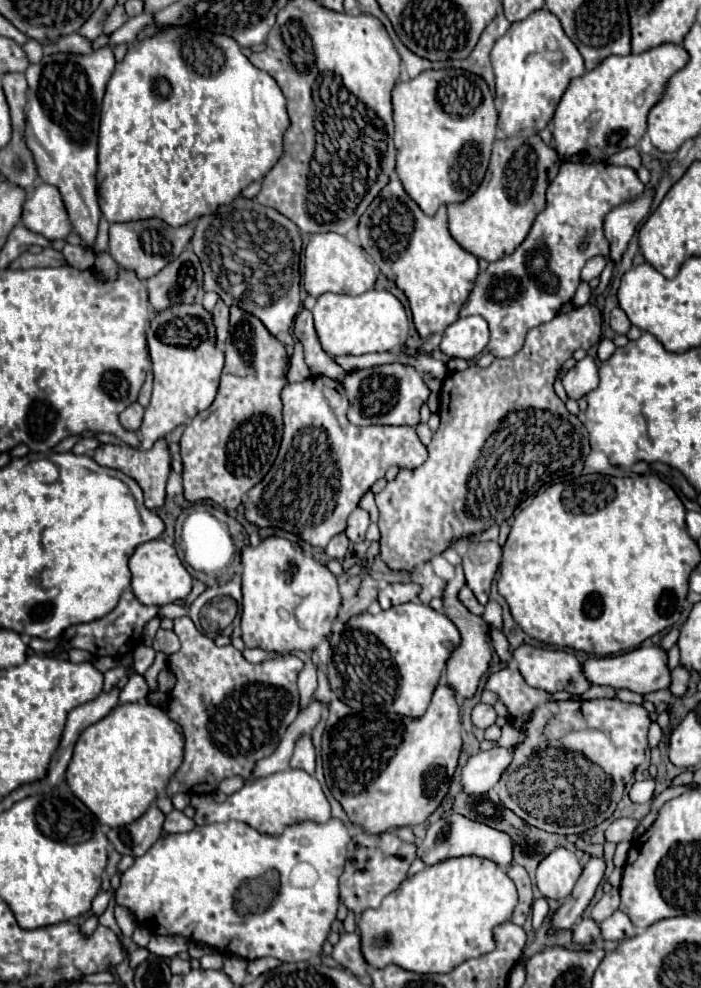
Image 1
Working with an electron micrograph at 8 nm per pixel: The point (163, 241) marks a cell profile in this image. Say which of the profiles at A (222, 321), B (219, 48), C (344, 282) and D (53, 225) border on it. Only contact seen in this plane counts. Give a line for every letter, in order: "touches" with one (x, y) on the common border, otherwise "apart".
A: apart
B: touches (153, 217)
C: apart
D: apart

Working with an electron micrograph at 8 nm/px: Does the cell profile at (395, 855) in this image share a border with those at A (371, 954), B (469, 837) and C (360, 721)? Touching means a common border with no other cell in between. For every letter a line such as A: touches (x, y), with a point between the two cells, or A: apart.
A: touches (384, 897)
B: touches (416, 849)
C: touches (375, 833)

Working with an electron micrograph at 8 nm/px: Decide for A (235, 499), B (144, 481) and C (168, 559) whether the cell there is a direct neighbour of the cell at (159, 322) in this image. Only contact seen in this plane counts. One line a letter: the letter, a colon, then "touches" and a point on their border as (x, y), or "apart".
A: touches (220, 377)
B: touches (153, 445)
C: apart

